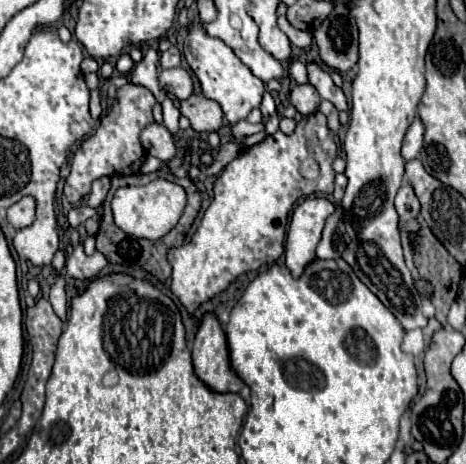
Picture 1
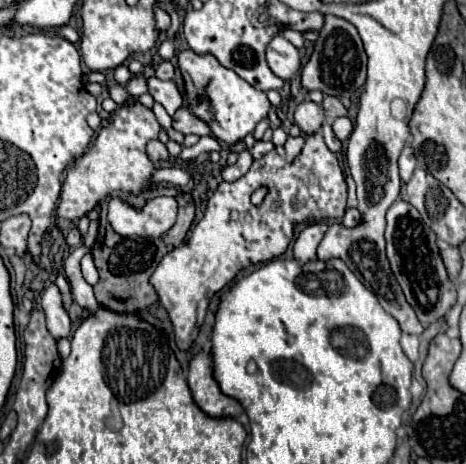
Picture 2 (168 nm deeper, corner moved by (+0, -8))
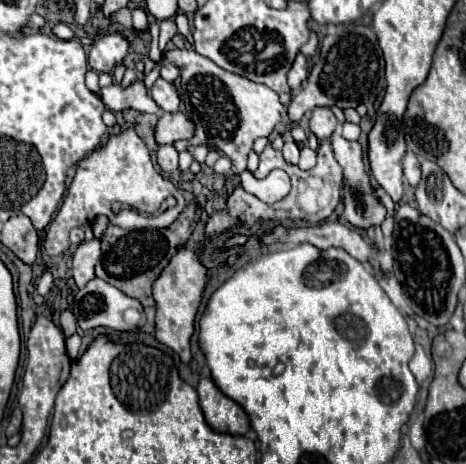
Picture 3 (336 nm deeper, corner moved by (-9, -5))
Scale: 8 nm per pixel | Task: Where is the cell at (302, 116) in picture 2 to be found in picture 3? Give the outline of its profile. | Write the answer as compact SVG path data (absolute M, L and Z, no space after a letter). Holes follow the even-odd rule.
M317 106L313 112L311 112L311 118L309 118L309 128L311 132L319 138L319 140L327 140L333 130L337 128L337 118L335 114L325 108L325 106Z

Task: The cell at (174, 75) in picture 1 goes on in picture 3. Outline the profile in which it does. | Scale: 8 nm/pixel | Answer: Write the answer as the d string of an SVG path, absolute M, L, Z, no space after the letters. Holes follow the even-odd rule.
M157 78L157 82L151 88L151 96L163 112L177 112L179 110L181 100L179 100L179 94L177 94L177 88L171 82Z

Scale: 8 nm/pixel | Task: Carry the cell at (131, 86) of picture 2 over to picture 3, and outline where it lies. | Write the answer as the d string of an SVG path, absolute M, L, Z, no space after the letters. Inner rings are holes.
M137 80L129 86L121 86L121 84L105 86L105 88L99 90L99 96L111 112L137 110L137 112L147 112L147 114L161 116L161 108L149 96L149 90L141 80Z

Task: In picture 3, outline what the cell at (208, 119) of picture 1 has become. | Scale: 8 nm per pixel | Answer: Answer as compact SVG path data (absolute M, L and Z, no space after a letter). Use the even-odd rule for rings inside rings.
M165 112L157 122L157 144L173 144L181 138L191 138L195 134L195 124L191 118L187 118L183 112L169 114Z

